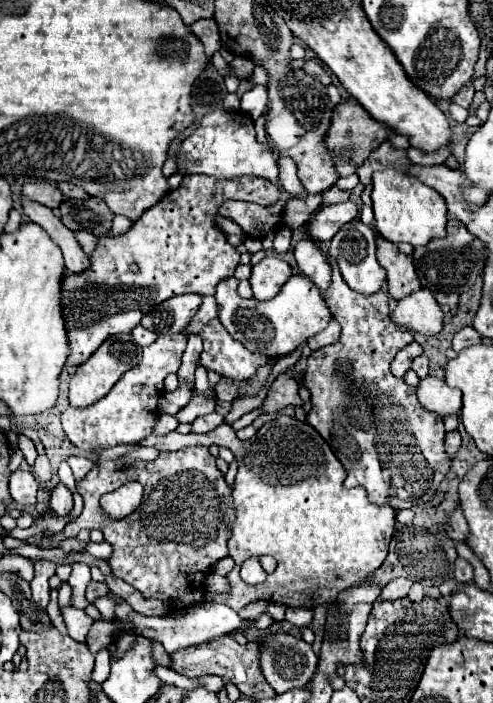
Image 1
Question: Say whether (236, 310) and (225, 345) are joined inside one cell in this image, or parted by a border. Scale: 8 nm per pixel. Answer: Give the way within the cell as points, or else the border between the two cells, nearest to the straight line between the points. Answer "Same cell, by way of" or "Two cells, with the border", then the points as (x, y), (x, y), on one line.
Two cells, with the border (218, 317), (225, 330), (235, 340), (243, 344), (247, 350), (260, 352), (269, 358)

